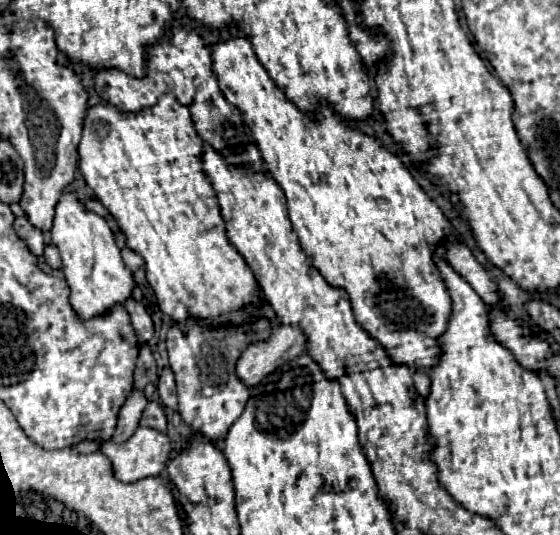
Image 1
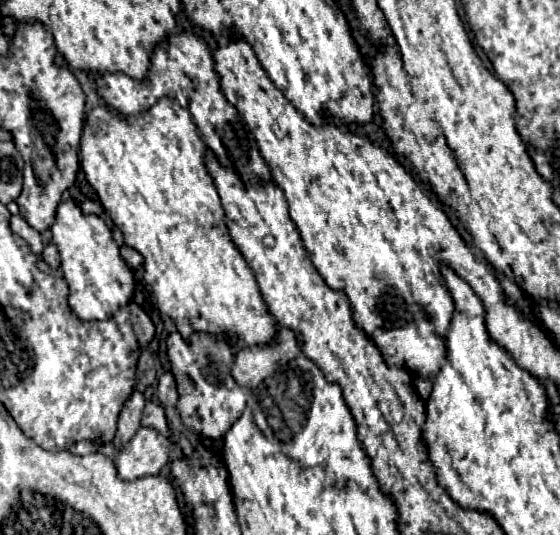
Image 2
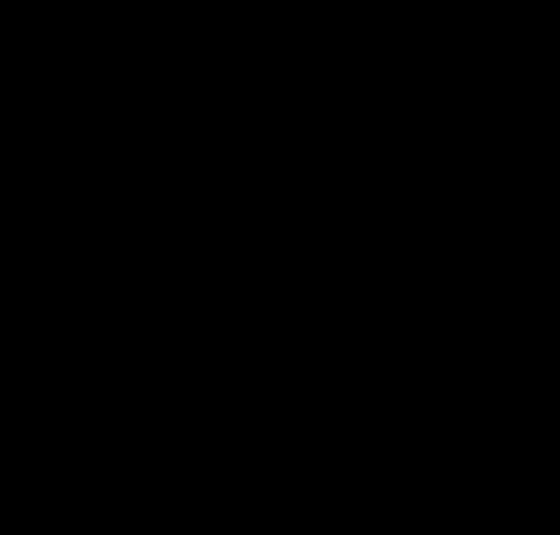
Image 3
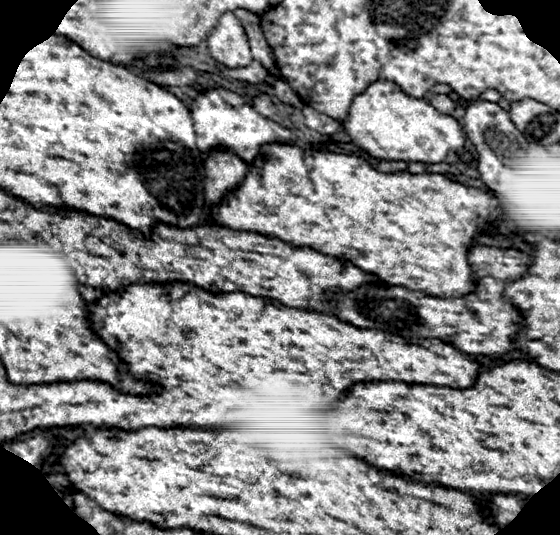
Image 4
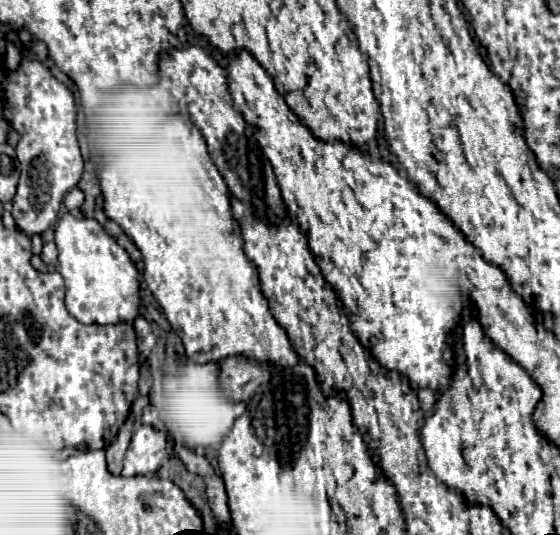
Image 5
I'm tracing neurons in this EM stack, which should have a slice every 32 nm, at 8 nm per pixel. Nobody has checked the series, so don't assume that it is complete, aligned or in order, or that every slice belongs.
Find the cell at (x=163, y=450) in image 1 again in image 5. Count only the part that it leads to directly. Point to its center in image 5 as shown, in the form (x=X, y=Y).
(x=146, y=454)

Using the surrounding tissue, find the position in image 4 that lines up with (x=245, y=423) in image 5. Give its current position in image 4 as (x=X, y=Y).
(x=186, y=139)

